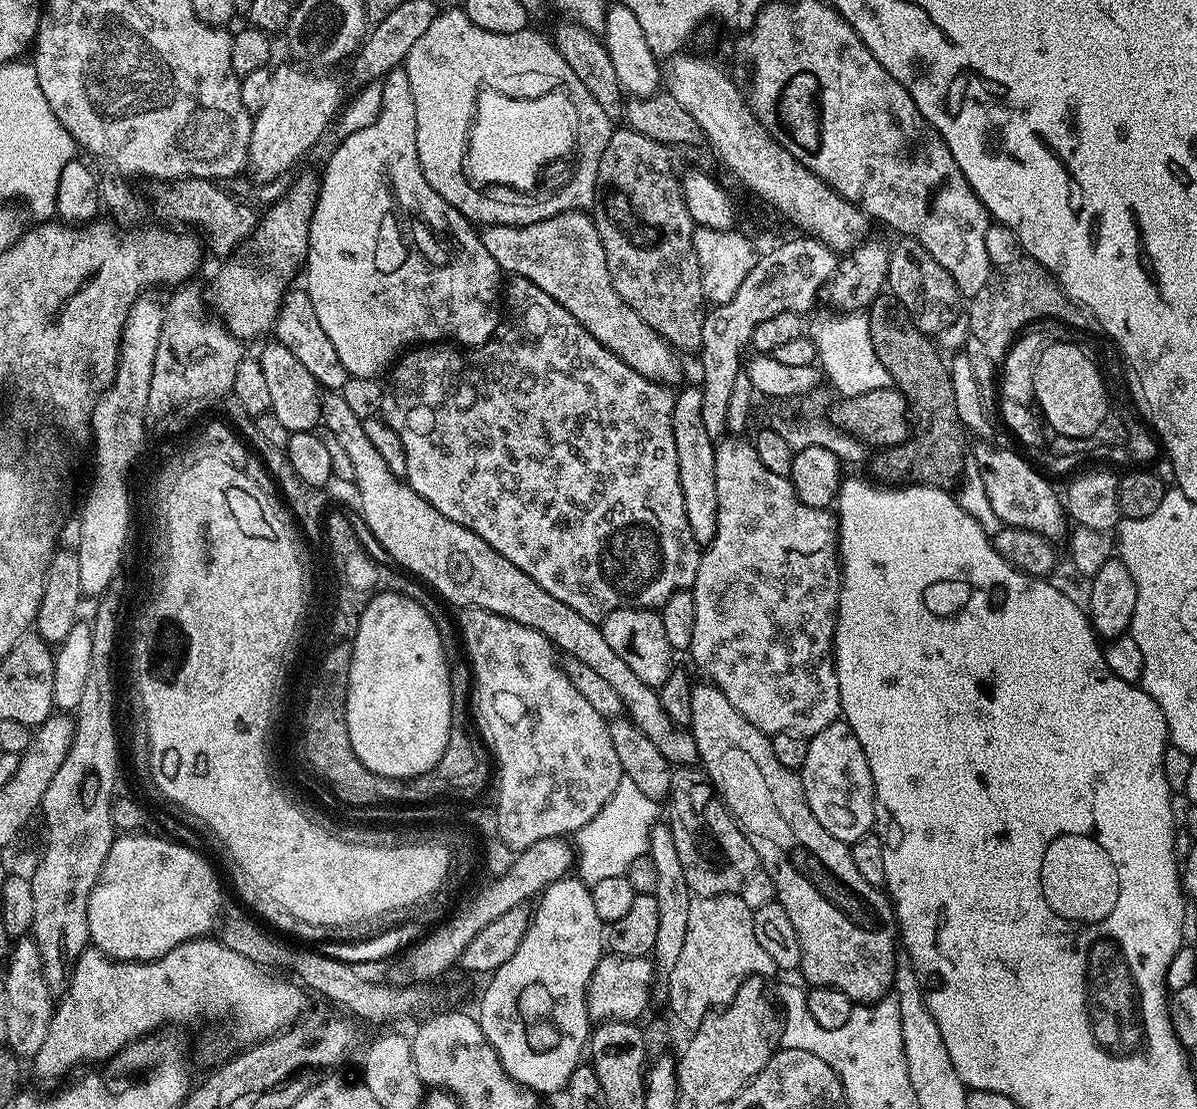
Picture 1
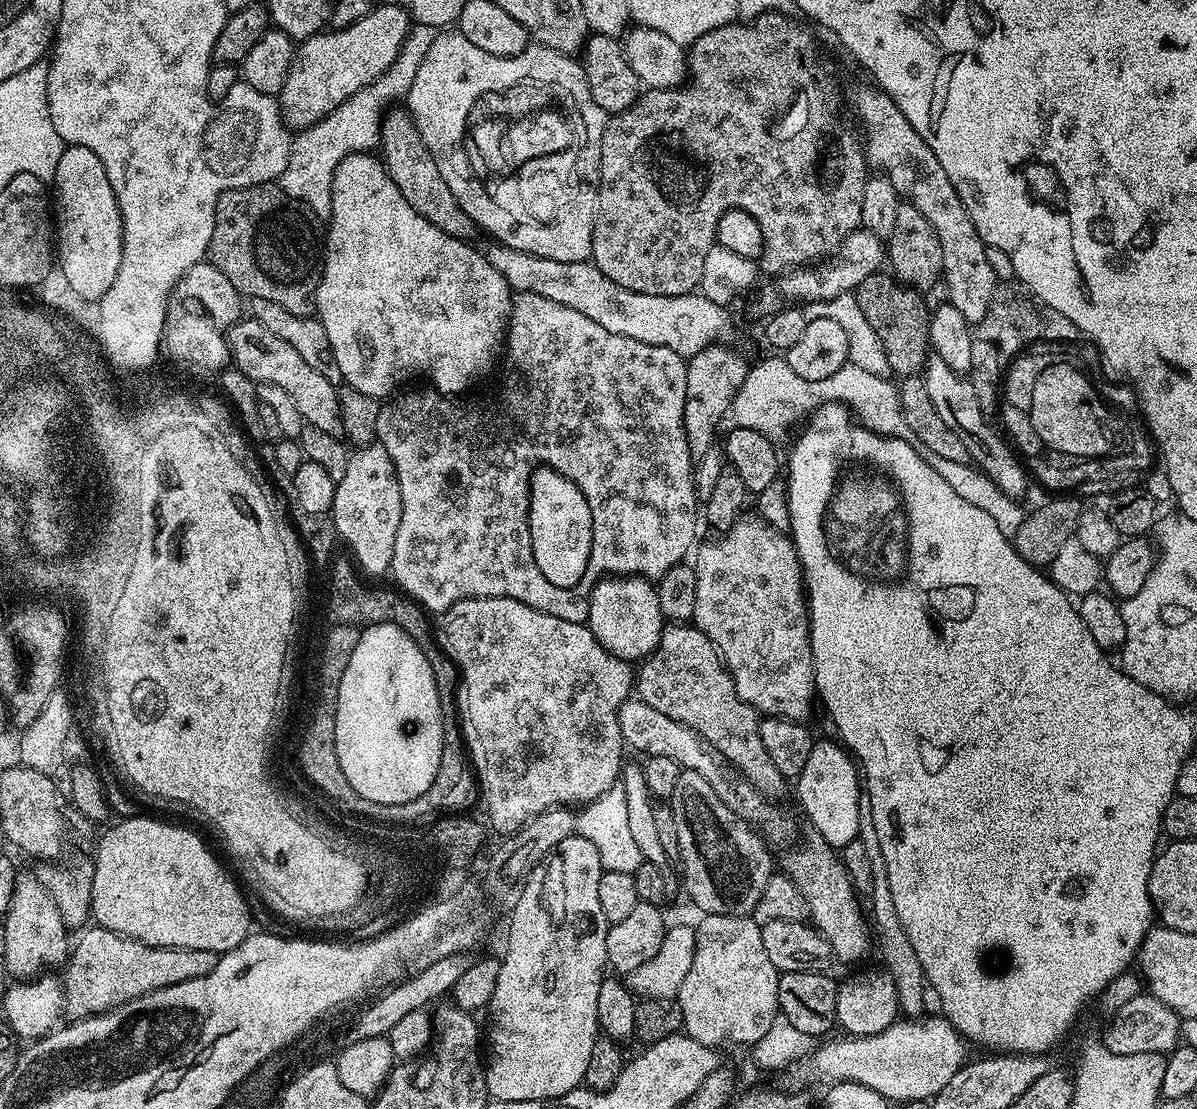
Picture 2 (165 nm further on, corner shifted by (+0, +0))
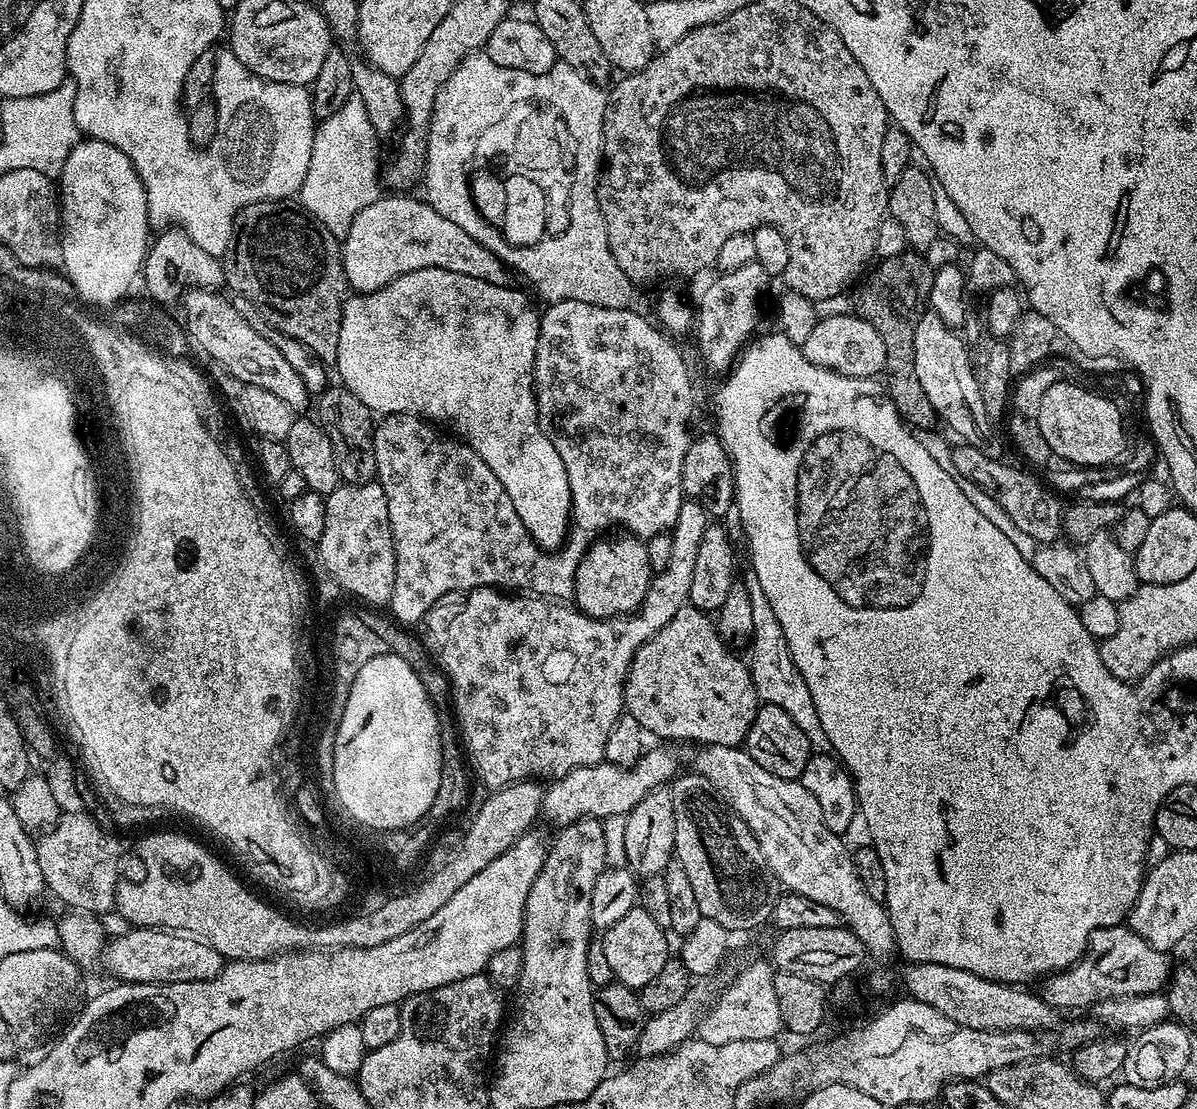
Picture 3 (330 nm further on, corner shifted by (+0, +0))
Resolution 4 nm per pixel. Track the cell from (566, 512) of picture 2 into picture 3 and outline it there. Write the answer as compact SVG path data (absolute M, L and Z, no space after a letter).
M423 268L413 272L403 272L401 276L391 280L377 292L352 294L349 300L347 297L343 301L344 313L338 334L338 354L334 372L336 371L340 375L339 383L348 388L350 394L354 394L361 402L366 402L366 406L374 414L379 414L381 417L390 414L410 414L429 422L445 420L446 423L452 424L453 430L451 429L451 431L464 443L471 446L482 458L482 462L486 462L486 466L490 466L490 470L494 470L494 478L498 478L498 482L502 482L514 510L518 510L518 518L522 518L522 526L526 526L526 530L534 538L536 545L539 548L556 550L568 538L572 519L572 495L570 494L570 478L566 478L566 466L562 462L562 458L558 458L558 450L554 450L550 438L545 436L544 428L540 425L540 415L536 409L536 390L532 375L534 374L534 358L538 350L541 313L538 308L536 312L535 306L532 305L533 297L531 295L528 297L526 293L508 287L507 283L491 284L482 278L458 274L454 270Z

